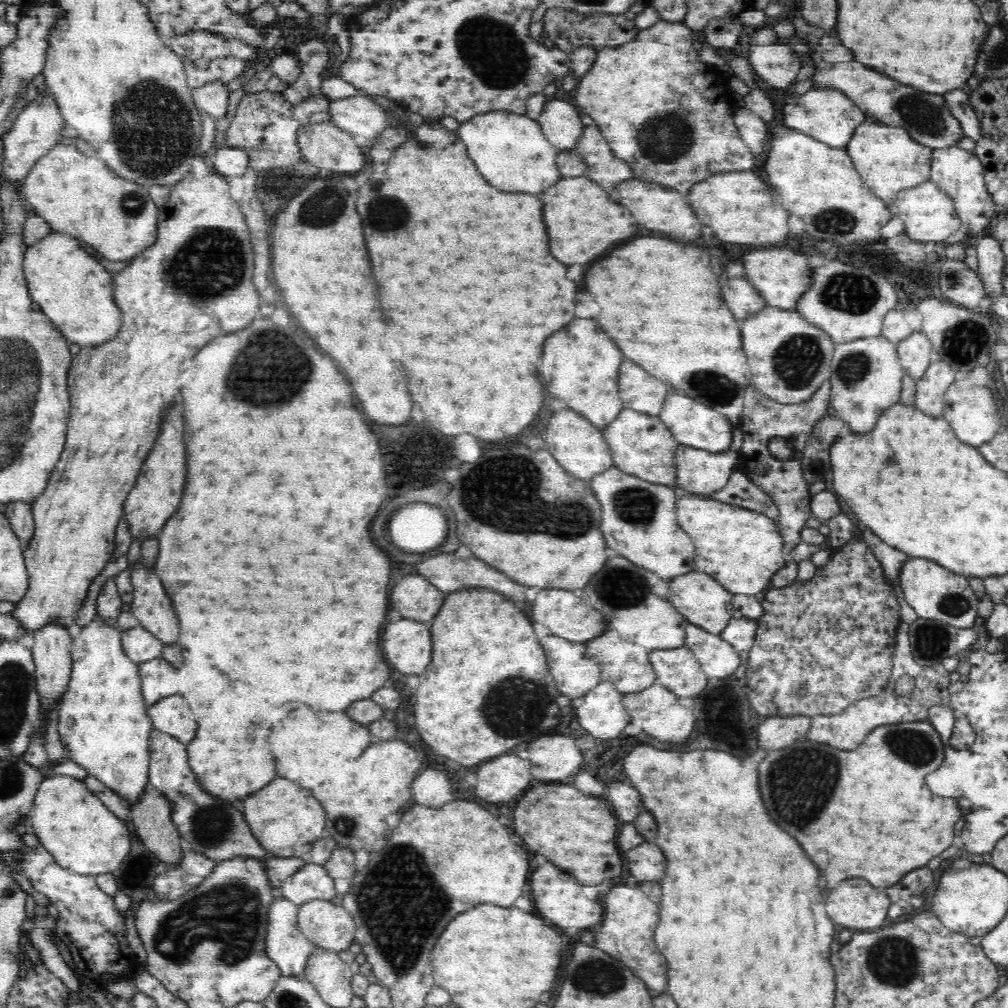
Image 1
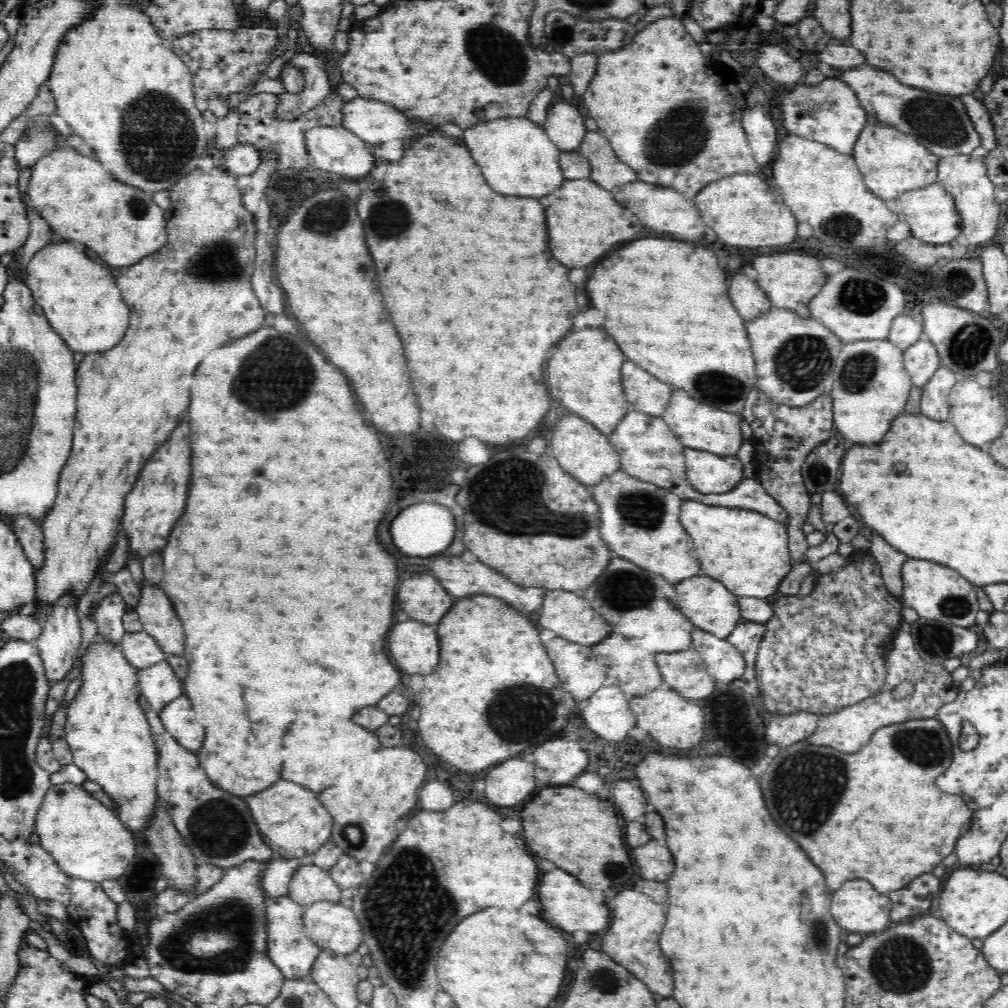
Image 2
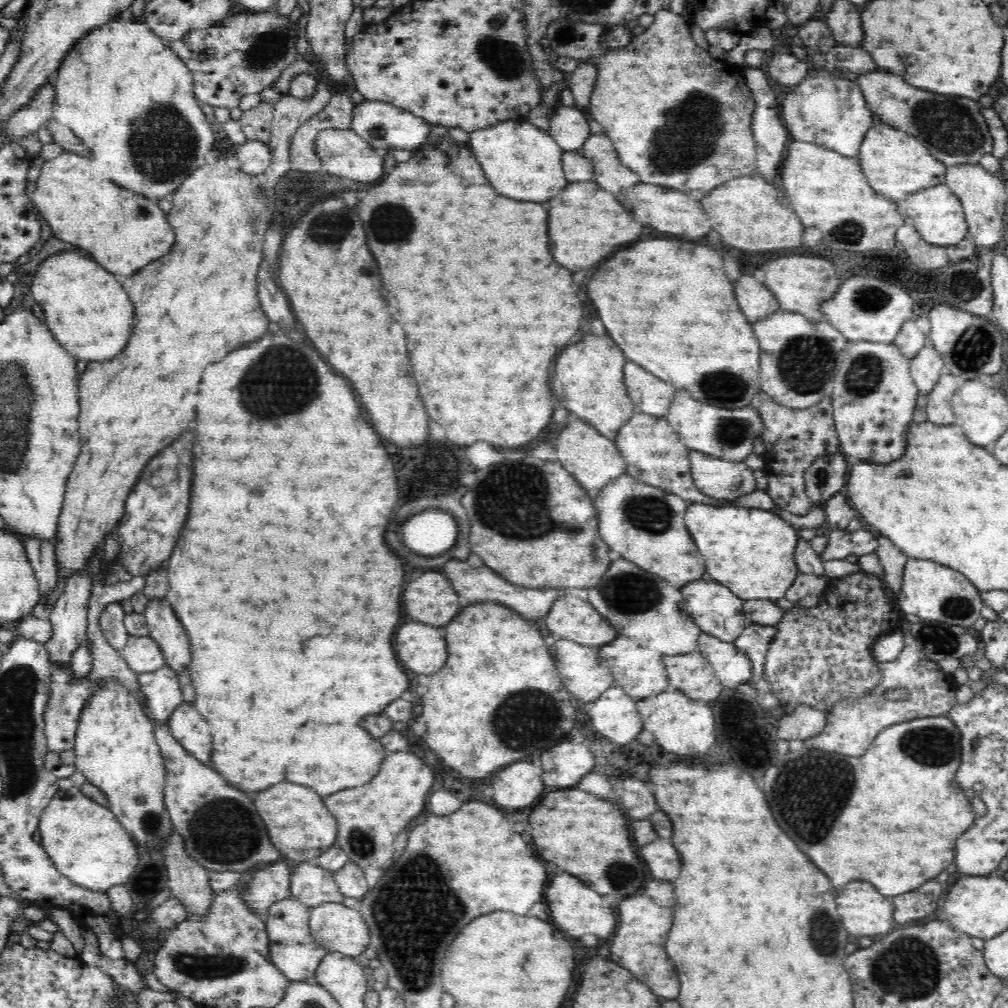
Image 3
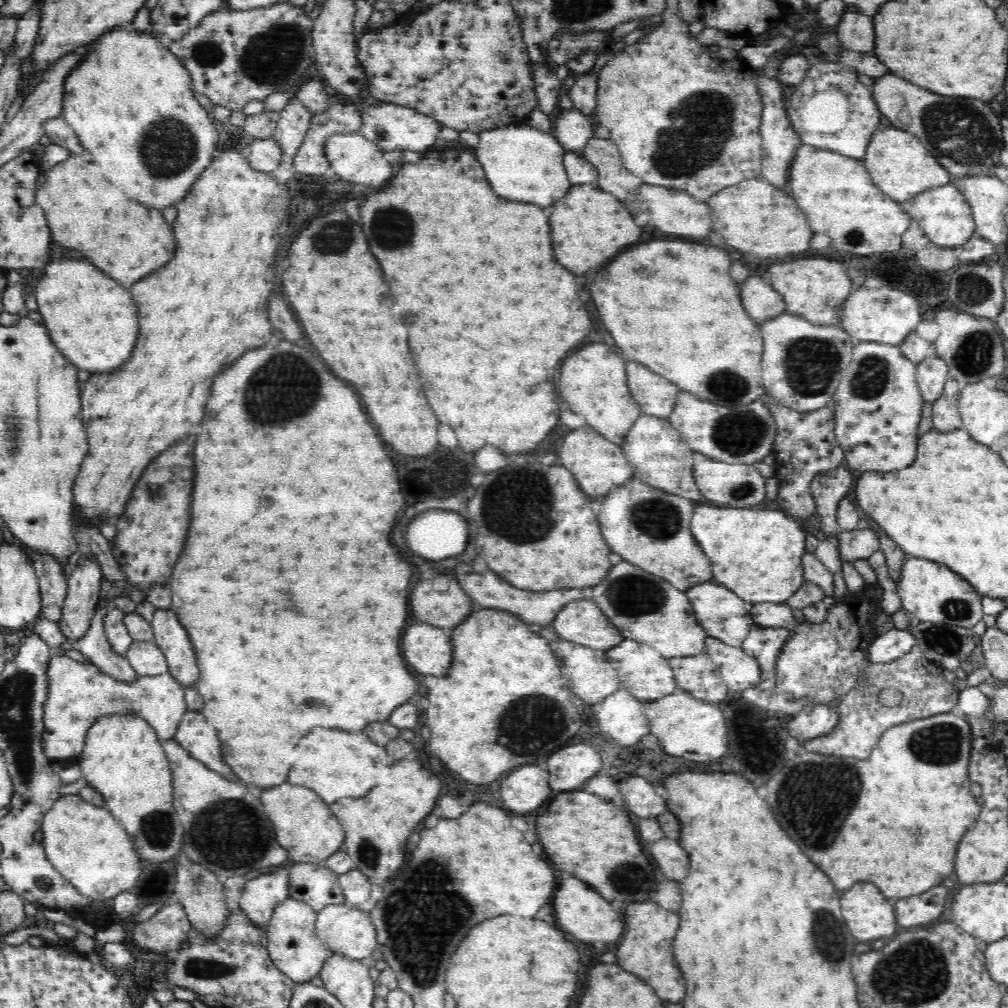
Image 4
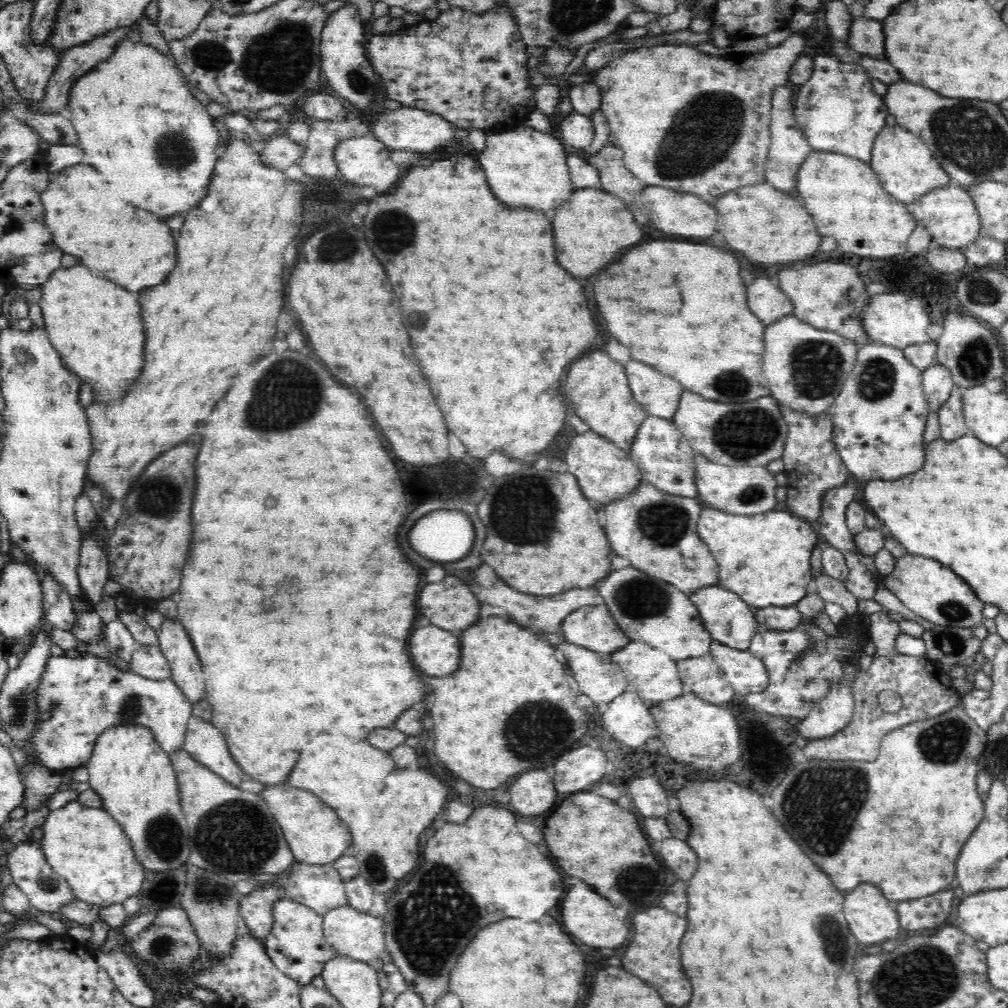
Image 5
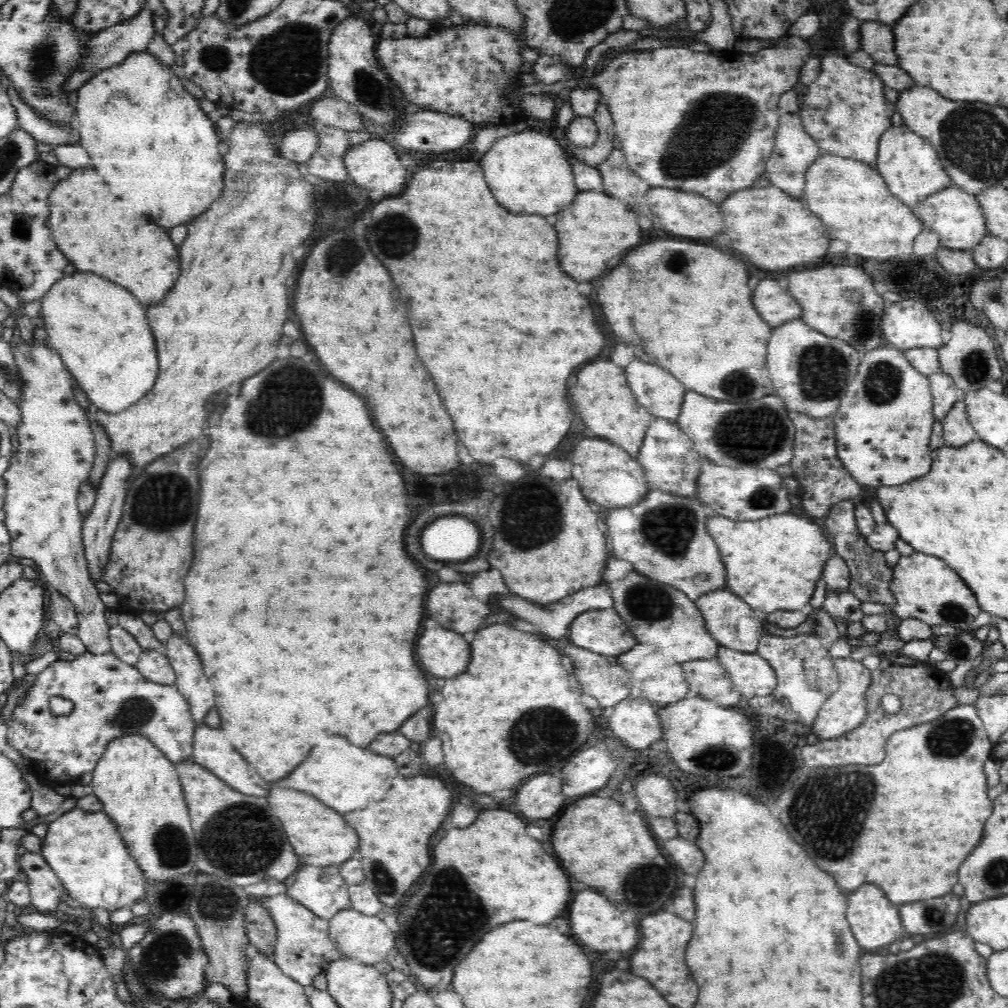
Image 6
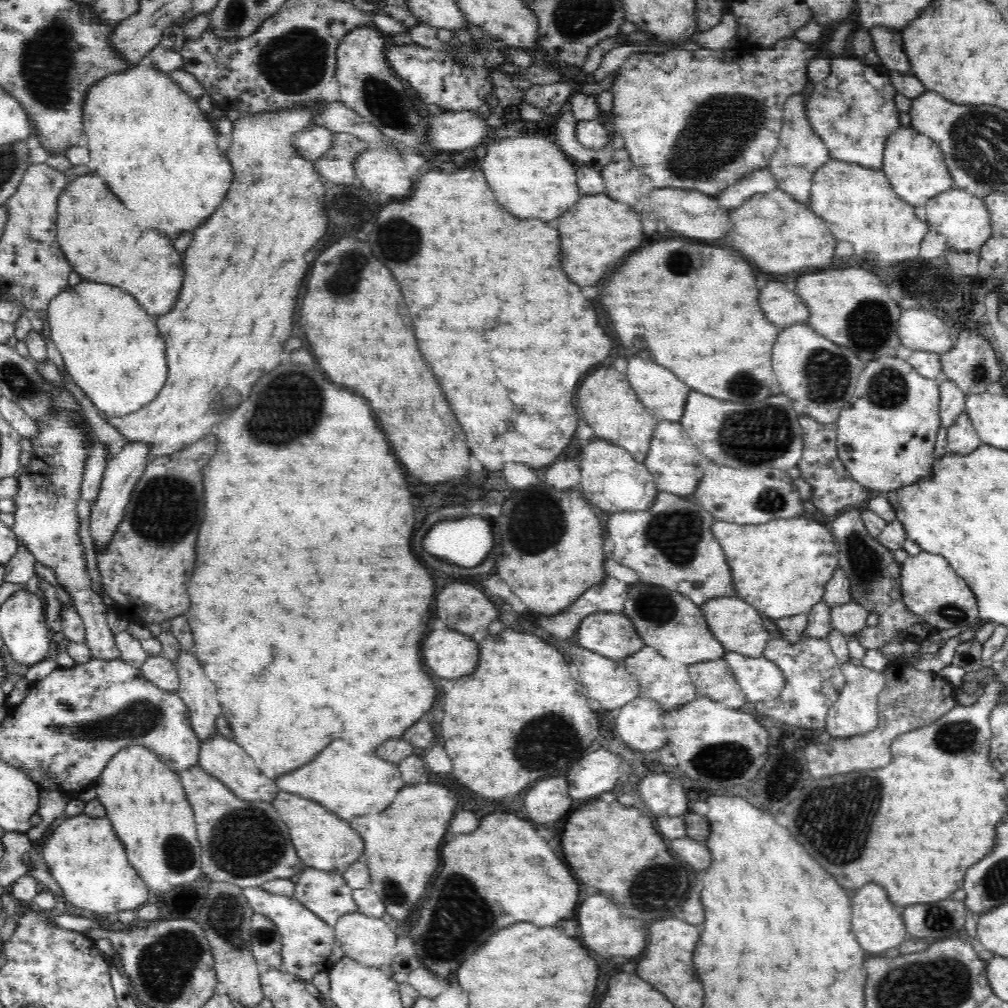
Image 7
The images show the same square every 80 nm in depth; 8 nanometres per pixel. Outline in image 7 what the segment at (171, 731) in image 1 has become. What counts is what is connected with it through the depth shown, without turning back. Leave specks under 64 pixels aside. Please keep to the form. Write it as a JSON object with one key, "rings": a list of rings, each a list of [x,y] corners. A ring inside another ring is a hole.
{"rings":[[[221,734],[208,737],[206,741],[199,743],[198,754],[198,764],[214,778],[222,781],[242,800],[262,800],[272,803],[274,796],[278,794],[279,788],[275,780],[262,776],[262,772],[258,772],[258,766],[254,764],[254,760],[250,760],[250,756],[246,756],[246,752],[242,752],[238,743],[226,739]]]}

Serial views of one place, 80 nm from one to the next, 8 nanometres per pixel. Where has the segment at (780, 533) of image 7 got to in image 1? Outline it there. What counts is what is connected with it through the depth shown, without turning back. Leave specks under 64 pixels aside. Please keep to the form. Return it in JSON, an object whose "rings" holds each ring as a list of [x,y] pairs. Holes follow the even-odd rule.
{"rings":[[[679,495],[676,516],[696,546],[694,568],[714,577],[733,595],[758,596],[771,587],[772,576],[788,561],[775,519],[706,496]]]}

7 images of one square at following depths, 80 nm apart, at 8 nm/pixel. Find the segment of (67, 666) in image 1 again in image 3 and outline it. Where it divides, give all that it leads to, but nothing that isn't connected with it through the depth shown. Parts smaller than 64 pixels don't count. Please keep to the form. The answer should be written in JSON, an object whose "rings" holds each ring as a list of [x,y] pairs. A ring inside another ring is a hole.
{"rings":[[[90,570],[83,572],[81,575],[70,575],[66,579],[64,593],[56,600],[49,617],[52,626],[51,640],[46,641],[44,647],[49,653],[49,660],[52,666],[70,666],[73,653],[86,640],[87,634],[87,617],[90,603],[90,593],[92,591],[92,577]]]}

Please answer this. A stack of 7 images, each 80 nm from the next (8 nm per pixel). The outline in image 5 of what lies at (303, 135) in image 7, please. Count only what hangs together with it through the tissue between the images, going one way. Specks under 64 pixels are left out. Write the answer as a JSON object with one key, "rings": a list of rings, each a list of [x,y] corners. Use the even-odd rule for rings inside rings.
{"rings":[[[275,133],[267,141],[262,151],[259,152],[262,163],[268,167],[277,168],[277,170],[283,170],[292,164],[297,164],[305,148],[304,143],[297,144],[278,133]]]}

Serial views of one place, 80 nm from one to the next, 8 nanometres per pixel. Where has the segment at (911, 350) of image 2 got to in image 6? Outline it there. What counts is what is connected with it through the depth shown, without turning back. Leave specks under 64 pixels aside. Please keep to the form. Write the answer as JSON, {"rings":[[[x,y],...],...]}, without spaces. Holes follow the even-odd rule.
{"rings":[[[942,370],[936,374],[930,374],[930,388],[933,395],[933,415],[939,421],[946,416],[947,410],[951,408],[955,400],[962,398],[959,388],[955,385],[953,378]]]}

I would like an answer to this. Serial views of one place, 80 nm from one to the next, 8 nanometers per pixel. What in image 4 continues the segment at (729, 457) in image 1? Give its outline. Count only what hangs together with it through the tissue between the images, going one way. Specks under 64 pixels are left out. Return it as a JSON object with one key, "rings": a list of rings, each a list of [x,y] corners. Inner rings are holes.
{"rings":[[[700,452],[693,456],[693,477],[703,496],[703,502],[730,508],[758,508],[766,502],[766,479],[754,465],[728,464],[715,461]]]}

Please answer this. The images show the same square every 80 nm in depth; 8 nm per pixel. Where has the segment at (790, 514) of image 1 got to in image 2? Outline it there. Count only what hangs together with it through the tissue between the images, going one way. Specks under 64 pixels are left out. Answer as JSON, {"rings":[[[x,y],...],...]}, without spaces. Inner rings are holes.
{"rings":[[[755,388],[748,394],[742,416],[750,424],[755,437],[751,441],[755,449],[753,464],[756,480],[765,491],[786,511],[786,534],[788,551],[792,562],[806,563],[804,554],[808,552],[808,541],[802,531],[806,515],[809,514],[813,499],[807,492],[801,466],[808,452],[834,432],[833,404],[830,393],[825,393],[806,406],[792,407],[777,404],[770,400],[760,389]]]}

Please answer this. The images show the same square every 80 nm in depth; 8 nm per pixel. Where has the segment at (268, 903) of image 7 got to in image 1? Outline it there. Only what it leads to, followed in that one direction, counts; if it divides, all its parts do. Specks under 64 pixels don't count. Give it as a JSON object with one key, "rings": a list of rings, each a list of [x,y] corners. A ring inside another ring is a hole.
{"rings":[[[277,893],[269,906],[265,936],[265,951],[278,965],[281,976],[295,977],[304,974],[306,960],[308,960],[310,952],[314,952],[314,948],[316,947],[315,944],[312,941],[309,941],[302,934],[302,931],[300,931],[296,916],[298,916],[298,905],[282,896],[282,894]]]}

